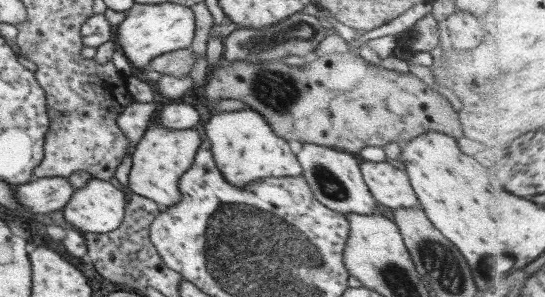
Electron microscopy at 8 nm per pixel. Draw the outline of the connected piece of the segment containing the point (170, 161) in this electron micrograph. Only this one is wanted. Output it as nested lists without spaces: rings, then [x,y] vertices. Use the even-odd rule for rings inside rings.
[[[155,119],[149,122],[142,139],[134,146],[135,151],[131,153],[131,167],[127,174],[127,193],[128,195],[137,194],[153,201],[159,209],[168,208],[169,205],[175,205],[181,199],[178,189],[179,176],[193,163],[197,146],[201,143],[197,130],[190,129],[165,129],[163,125],[157,125]]]

